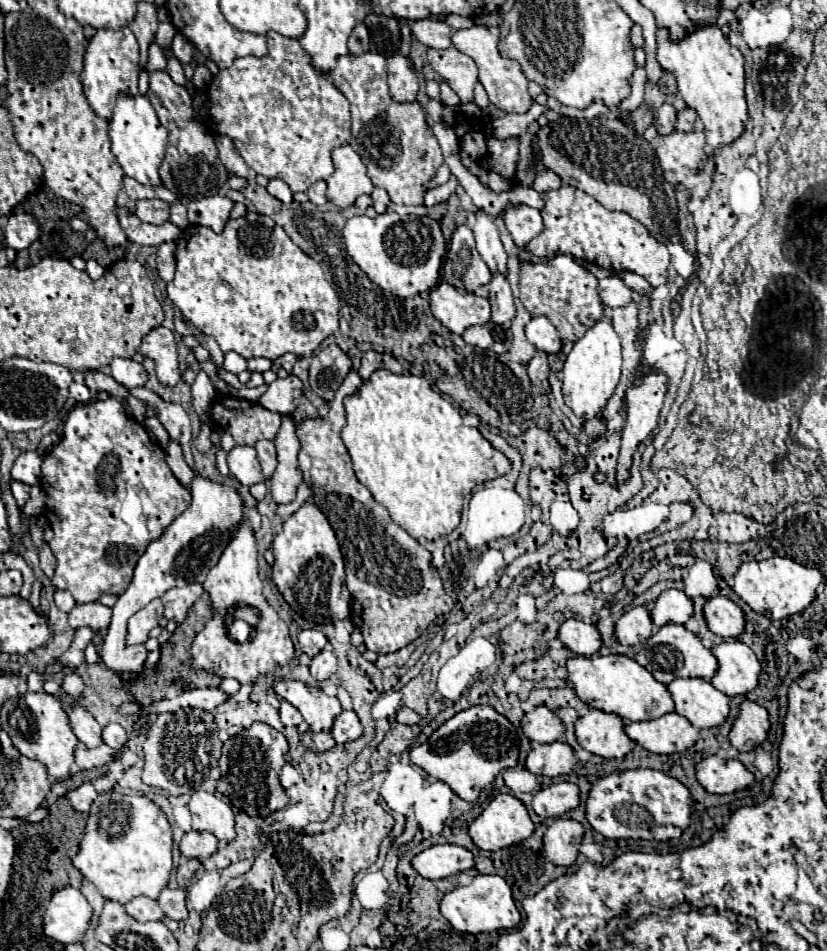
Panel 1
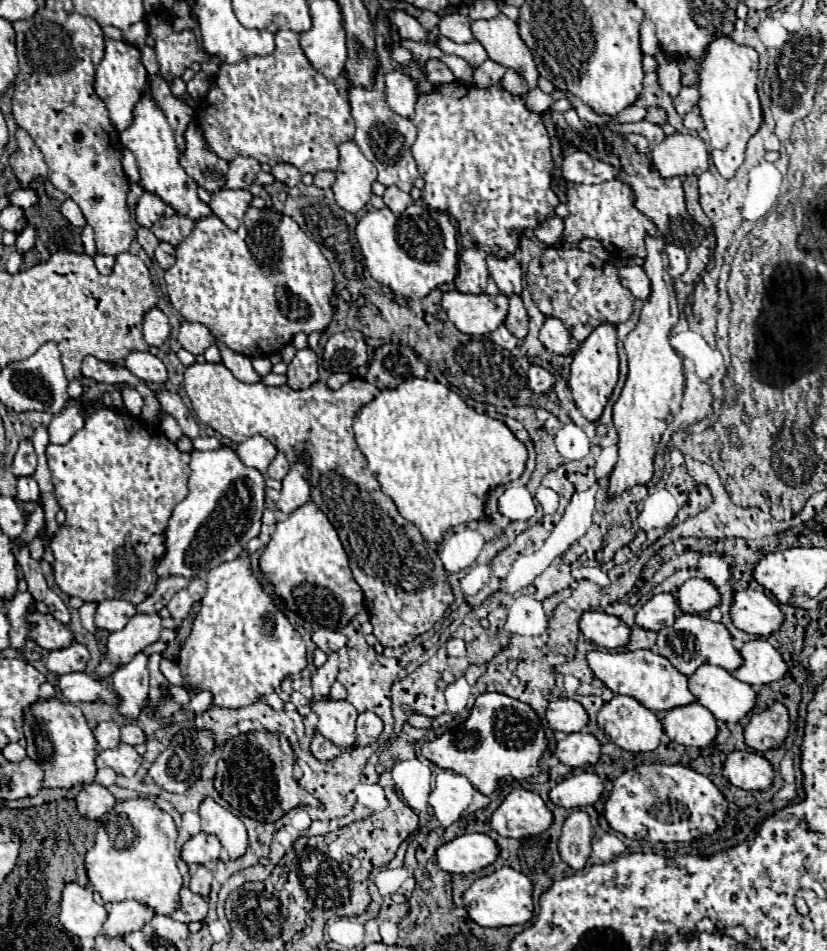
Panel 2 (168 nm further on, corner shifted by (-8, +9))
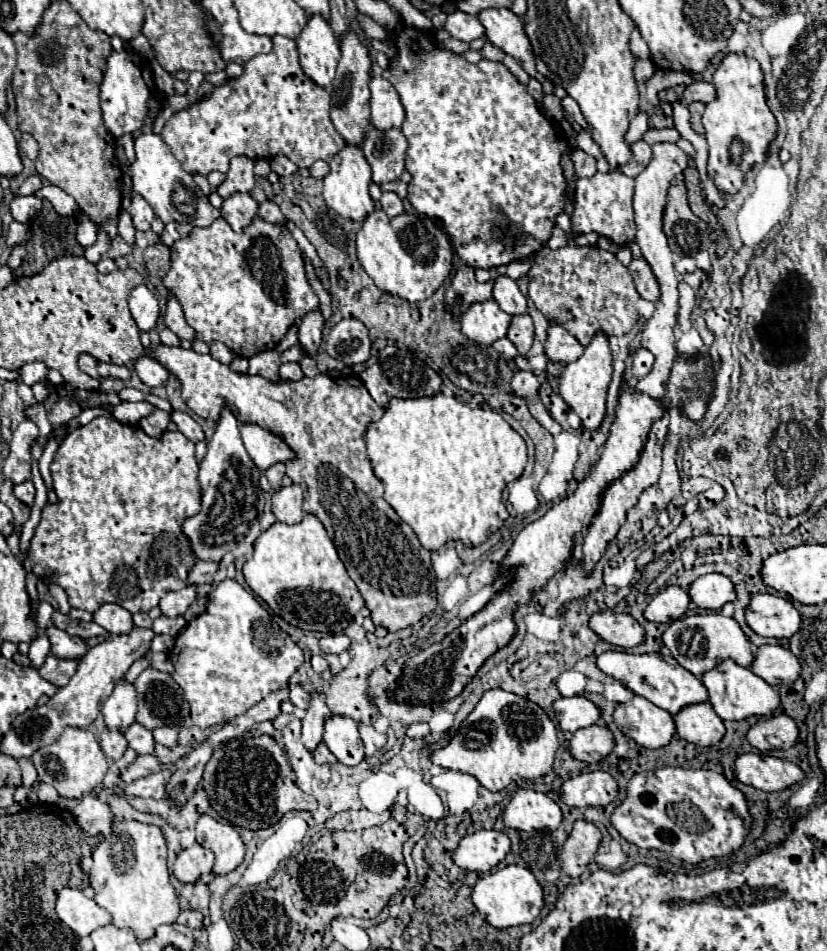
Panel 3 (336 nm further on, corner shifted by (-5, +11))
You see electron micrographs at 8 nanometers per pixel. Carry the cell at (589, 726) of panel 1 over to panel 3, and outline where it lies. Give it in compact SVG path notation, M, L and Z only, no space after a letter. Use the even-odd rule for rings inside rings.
M634 695L630 701L620 703L614 709L612 717L616 727L628 739L646 749L660 749L668 745L672 735L676 733L672 715L640 695Z

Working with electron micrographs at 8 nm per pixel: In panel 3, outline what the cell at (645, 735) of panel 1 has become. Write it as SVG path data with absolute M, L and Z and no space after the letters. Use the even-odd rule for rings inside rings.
M708 701L684 707L674 715L674 725L680 739L698 747L716 745L724 737L724 723L714 709L710 709Z

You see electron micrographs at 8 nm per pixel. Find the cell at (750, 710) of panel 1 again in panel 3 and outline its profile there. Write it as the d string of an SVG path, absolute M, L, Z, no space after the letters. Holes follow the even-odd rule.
M780 713L780 715L762 719L756 725L752 725L746 739L752 747L760 751L774 749L774 745L768 739L778 741L780 749L790 749L798 739L798 727L792 717L788 717L786 713Z

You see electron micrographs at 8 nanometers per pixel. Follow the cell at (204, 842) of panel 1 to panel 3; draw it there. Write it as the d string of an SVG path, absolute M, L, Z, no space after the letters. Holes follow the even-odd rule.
M194 843L188 849L182 849L176 863L174 863L174 875L182 883L194 883L204 873L210 873L214 865L214 853L200 843Z

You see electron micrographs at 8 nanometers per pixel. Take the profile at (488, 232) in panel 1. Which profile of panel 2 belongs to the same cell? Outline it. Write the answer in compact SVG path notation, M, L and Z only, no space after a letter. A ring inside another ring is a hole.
M487 257L489 275L495 279L501 295L521 295L521 267L515 257Z

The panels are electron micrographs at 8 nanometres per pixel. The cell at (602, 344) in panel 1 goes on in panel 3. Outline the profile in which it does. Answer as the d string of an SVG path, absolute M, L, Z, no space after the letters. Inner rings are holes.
M596 333L590 345L584 347L582 357L566 365L564 373L560 375L560 385L558 385L562 399L568 403L570 409L578 413L586 429L600 427L606 413L606 391L608 391L610 381L612 381L612 353L608 345L608 337L604 333Z

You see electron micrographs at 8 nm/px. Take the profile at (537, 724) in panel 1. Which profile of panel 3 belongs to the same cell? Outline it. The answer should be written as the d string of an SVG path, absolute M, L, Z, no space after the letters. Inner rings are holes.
M560 697L554 701L554 715L562 731L578 731L600 721L600 709L584 697Z

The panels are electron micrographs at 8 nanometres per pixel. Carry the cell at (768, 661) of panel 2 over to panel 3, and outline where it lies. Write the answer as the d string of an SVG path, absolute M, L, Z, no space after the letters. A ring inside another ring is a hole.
M762 645L758 647L754 661L752 661L752 673L762 677L768 685L780 687L780 685L792 685L800 673L798 659L780 645Z

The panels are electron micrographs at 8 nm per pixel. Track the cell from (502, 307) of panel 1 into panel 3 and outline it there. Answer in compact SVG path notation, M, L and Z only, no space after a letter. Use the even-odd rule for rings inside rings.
M528 313L512 315L512 323L508 327L506 337L516 345L520 355L526 355L526 351L532 345L532 339L534 339L534 325L532 325L530 315Z

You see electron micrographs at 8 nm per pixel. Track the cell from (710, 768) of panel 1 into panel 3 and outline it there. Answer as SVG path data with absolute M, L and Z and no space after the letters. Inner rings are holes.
M744 753L736 759L736 777L760 791L782 791L804 779L798 765L762 753Z

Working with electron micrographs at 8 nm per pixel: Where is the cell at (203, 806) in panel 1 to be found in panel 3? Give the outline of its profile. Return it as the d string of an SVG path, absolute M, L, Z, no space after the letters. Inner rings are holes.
M200 815L196 823L196 841L214 851L214 873L224 875L234 871L244 859L244 843L230 821L218 821L210 815Z

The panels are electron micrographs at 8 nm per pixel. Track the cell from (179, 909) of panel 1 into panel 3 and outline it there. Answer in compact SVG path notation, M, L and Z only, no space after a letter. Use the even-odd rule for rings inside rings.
M184 909L184 911L180 911L180 915L178 915L178 923L186 925L186 927L190 927L190 929L198 929L198 927L202 925L202 919L204 919L202 911L194 911L194 909Z

